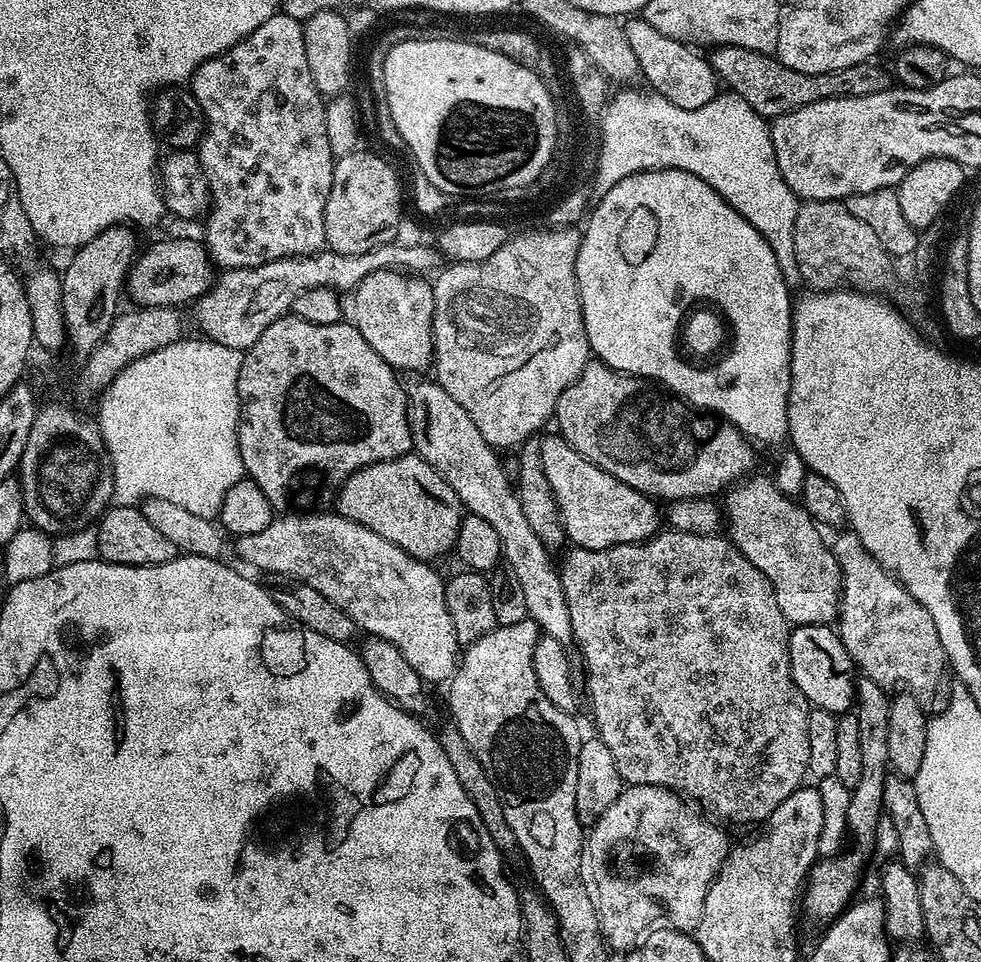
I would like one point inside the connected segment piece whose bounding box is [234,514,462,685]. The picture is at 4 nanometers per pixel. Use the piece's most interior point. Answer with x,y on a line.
388,594

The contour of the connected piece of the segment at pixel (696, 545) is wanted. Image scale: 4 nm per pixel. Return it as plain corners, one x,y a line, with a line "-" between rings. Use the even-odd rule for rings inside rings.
661,530
657,532
655,536
644,541
643,544
610,546
606,550
586,550
585,548
577,548
575,546
569,547
569,549
569,552
564,556
564,561
559,561
558,571
560,581
562,582
562,594
566,594
566,610
570,610
572,640
574,641
574,645
576,644
577,650
580,651
581,658
584,659
584,688
588,691
588,704
592,707
592,720
596,723
597,730
600,731
597,732
598,739
606,742
610,754
614,754
614,762
618,766
618,774
620,775
621,781
628,786
633,784
658,786
659,788
668,788
671,792
677,793
684,798
689,796
690,799
697,800
697,802
692,802
699,805
713,821
723,822
725,825
756,823
759,825
761,822
767,821
768,816
774,814
774,810
778,810
778,806
782,806
782,802
786,802
786,798
790,798
790,794
794,794
794,790
802,787
805,783
804,776
807,777
809,775
810,734
808,733
808,714
810,705
802,694
802,690
798,690
798,686
792,677
790,654
788,653
790,625
788,619
782,614
782,610
778,610
778,598
774,594
772,584
766,578
766,574
762,574
762,570
758,570
758,566
754,566
754,562
747,560
731,540
720,534
703,536
702,534

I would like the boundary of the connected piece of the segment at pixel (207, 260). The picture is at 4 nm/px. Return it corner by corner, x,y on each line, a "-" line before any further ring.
176,236
173,240
160,240
150,245
132,261
128,269
126,296
132,299
133,305
142,308
180,308
205,296
212,288
213,279
212,257
203,243
199,239

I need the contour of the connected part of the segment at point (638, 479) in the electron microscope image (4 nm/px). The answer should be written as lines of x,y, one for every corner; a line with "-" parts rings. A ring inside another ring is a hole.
592,358
578,379
562,390
562,398
558,398
554,413
554,424
560,427
557,429
564,441
591,464
596,464
614,478
626,482
626,486
634,486
634,490
645,492
660,502
715,497
715,492
723,493
755,469
752,467
756,464
757,449
753,441
735,426
721,423
711,415
690,410
687,403
668,399
672,399
669,393
661,390
653,381
619,372
601,360

